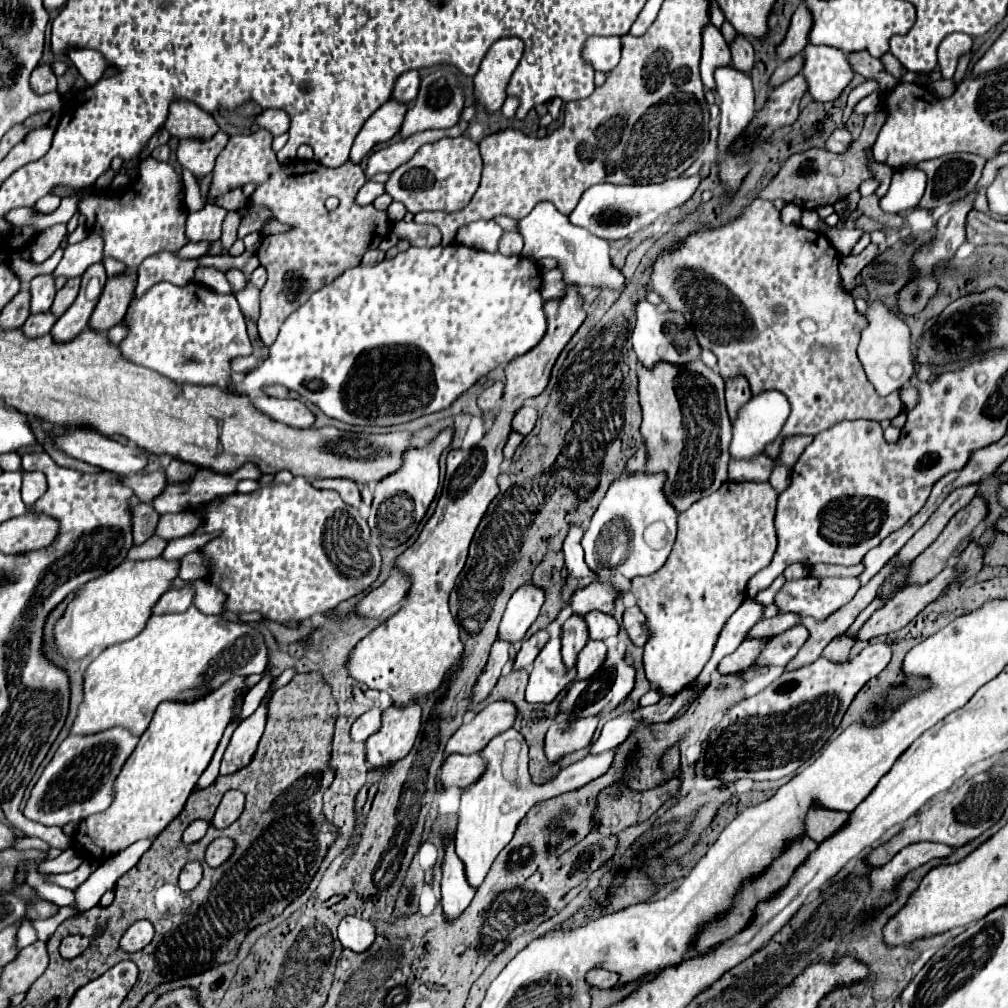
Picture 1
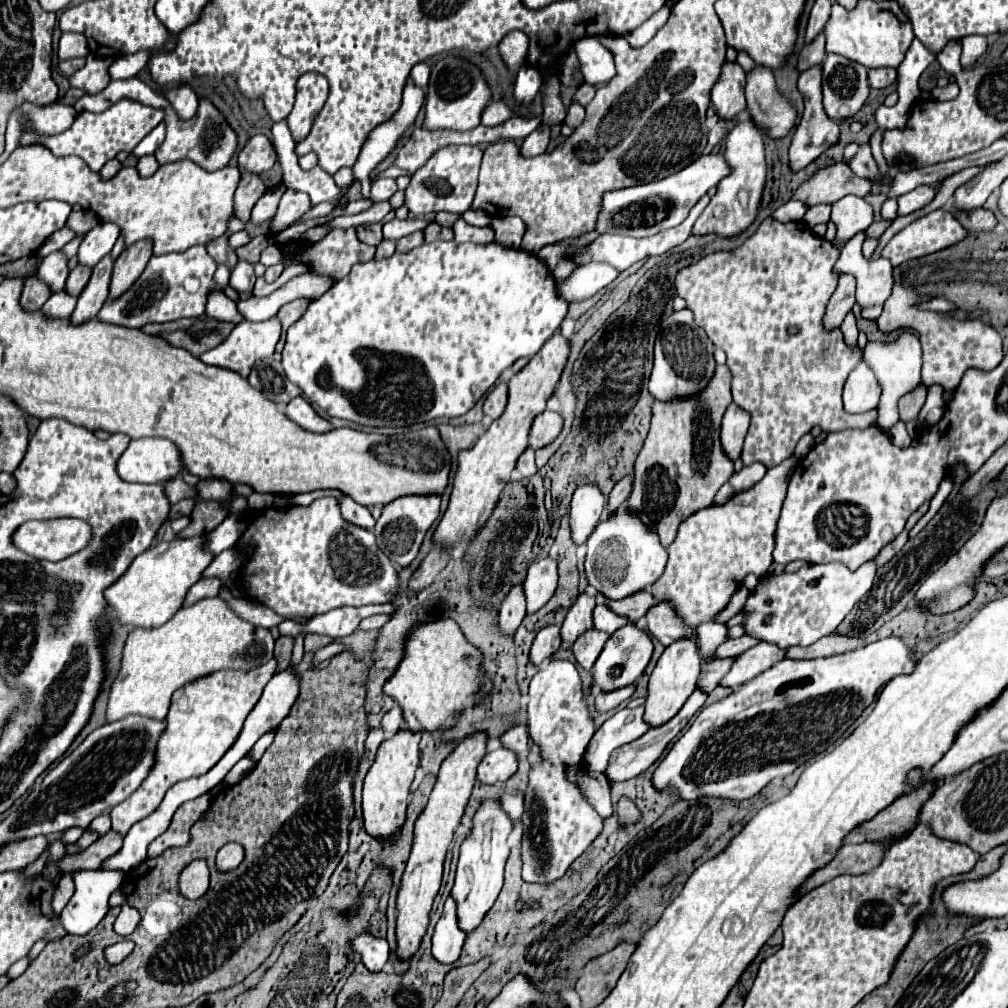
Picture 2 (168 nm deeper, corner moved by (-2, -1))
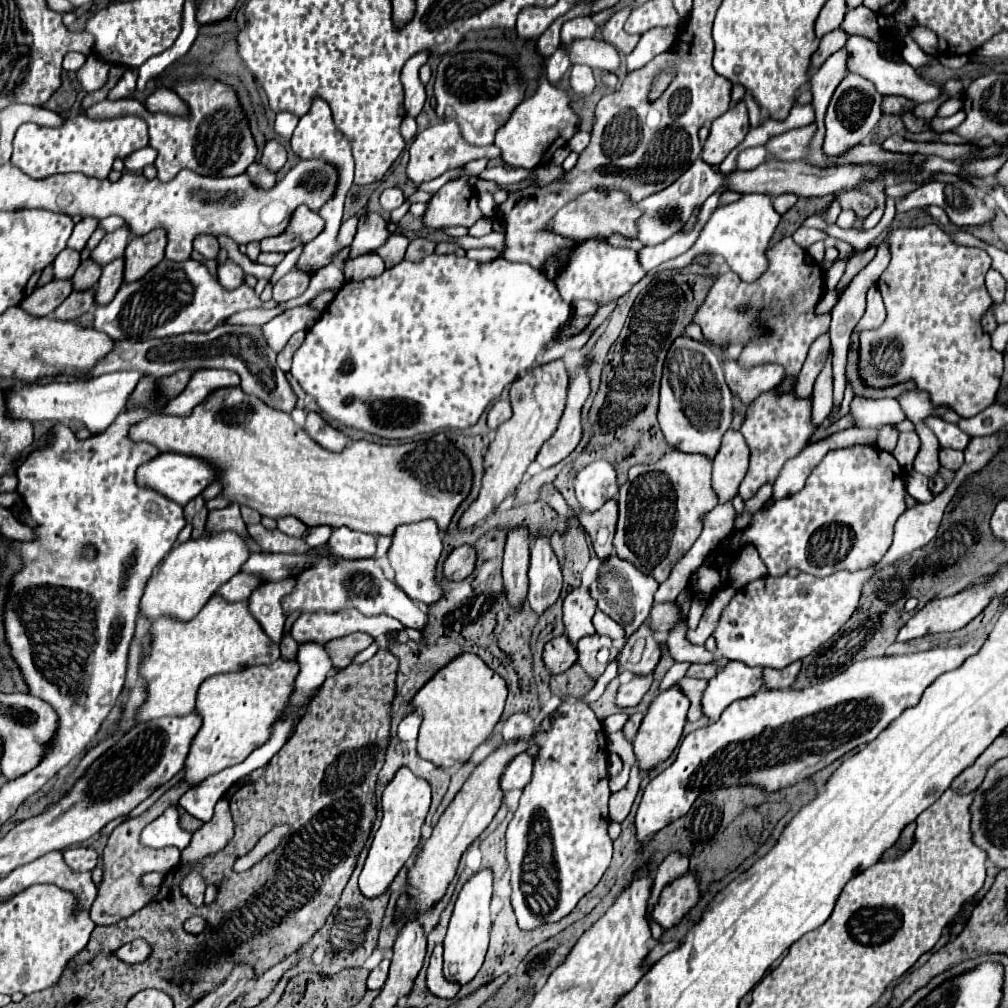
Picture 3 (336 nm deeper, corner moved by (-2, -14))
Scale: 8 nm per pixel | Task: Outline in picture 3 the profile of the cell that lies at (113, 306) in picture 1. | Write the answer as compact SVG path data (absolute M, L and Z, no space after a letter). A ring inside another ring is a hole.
M162 229L150 231L142 239L132 239L124 253L124 283L142 279L152 267L164 259L166 233Z

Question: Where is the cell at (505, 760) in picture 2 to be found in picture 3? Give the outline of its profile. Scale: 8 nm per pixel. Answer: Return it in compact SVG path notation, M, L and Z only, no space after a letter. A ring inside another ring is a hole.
M526 753L516 755L504 769L502 777L500 777L500 789L512 791L512 789L522 789L532 775L532 757Z

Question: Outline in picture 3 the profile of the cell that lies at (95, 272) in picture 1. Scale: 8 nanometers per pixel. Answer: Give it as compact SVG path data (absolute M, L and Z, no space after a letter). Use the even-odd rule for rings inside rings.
M122 257L114 259L112 263L108 263L102 269L102 277L100 277L98 285L96 285L96 297L94 297L96 307L106 305L106 303L110 303L114 299L116 291L122 285L122 271L124 271L124 259Z

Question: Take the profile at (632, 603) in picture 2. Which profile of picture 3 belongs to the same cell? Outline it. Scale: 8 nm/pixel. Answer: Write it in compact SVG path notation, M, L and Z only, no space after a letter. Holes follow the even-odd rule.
M674 603L654 605L648 617L648 625L654 631L658 641L666 639L666 631L670 631L674 621L678 621L678 611L674 611Z

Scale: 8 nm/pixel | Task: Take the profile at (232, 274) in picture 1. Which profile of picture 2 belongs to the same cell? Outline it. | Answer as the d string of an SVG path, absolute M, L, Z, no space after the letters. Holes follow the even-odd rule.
M228 236L214 238L214 242L206 244L206 250L216 260L216 264L226 264L228 268L232 268L238 262L234 248L230 248L230 244L228 244Z

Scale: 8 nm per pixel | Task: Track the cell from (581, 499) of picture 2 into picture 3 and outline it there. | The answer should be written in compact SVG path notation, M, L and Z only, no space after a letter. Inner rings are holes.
M594 461L576 475L574 489L580 507L588 513L594 513L608 499L616 497L618 493L616 471L606 461Z

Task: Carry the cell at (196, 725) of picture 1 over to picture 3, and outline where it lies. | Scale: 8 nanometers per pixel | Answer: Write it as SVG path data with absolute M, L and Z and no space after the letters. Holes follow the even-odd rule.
M278 659L270 665L258 665L240 673L214 675L206 679L198 689L194 707L202 717L202 727L192 739L180 781L194 787L214 773L242 763L256 747L260 747L268 739L270 725L288 701L296 671L296 661Z

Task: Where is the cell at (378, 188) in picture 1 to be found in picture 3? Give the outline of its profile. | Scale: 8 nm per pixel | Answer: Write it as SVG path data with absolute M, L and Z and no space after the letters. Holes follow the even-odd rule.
M392 187L392 189L384 189L382 195L380 195L380 205L384 211L392 211L396 207L400 207L404 203L404 195L398 187Z

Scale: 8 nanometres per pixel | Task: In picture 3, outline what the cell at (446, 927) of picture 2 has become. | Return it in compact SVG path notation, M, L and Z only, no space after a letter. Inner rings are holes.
M438 943L432 951L432 957L430 957L430 967L428 967L428 989L438 995L438 997L446 997L446 999L454 999L454 995L458 993L460 985L456 981L450 981L444 977L442 973L442 949L444 945Z

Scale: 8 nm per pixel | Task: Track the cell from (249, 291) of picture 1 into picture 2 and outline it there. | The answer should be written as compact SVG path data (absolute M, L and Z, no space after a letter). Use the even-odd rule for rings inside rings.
M238 262L230 272L230 286L236 292L252 292L254 288L254 266L248 262Z

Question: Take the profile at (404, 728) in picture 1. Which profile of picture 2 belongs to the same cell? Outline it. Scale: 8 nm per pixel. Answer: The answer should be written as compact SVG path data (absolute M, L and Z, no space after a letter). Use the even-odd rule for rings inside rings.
M398 732L396 736L388 738L382 742L376 760L366 774L364 780L364 828L370 836L378 840L394 840L394 836L402 830L404 820L406 820L406 808L408 808L408 796L410 796L410 786L414 782L418 762L420 762L420 752L418 752L418 742L422 734L414 732Z

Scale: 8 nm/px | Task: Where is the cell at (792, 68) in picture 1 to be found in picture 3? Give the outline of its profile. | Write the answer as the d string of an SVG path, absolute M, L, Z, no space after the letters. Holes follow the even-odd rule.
M836 29L836 31L830 31L828 35L824 35L820 39L820 47L816 49L816 53L812 55L812 71L816 71L834 51L842 49L846 43L846 33L842 29Z

